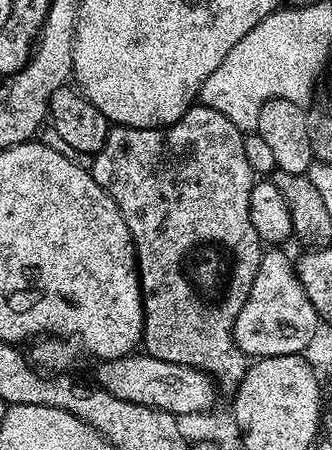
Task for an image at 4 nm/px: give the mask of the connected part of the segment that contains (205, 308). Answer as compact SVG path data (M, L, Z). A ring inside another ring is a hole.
M195 104L186 111L184 116L180 116L178 122L173 122L171 126L164 126L157 130L149 130L148 128L132 128L131 126L114 126L110 131L108 140L104 140L104 148L100 148L98 154L93 155L92 161L89 163L88 169L90 175L96 180L96 184L100 184L100 188L104 188L104 192L108 192L108 196L112 196L112 200L120 208L120 212L124 216L124 224L128 224L128 232L134 237L134 255L138 257L138 279L142 285L142 307L144 308L144 328L142 329L141 345L144 347L145 353L152 355L156 360L168 360L172 364L184 364L185 366L195 366L197 370L202 370L205 374L210 375L211 379L219 387L222 386L227 392L233 392L238 389L248 369L248 359L244 351L234 342L234 325L236 324L236 316L240 316L240 308L244 308L244 300L248 300L248 292L252 292L252 280L256 280L256 272L260 268L260 260L264 253L264 243L256 236L256 228L252 228L252 216L248 216L248 196L252 196L252 188L254 187L256 176L252 172L252 168L248 168L248 159L244 156L244 134L236 128L236 124L232 124L232 120L228 120L228 116L224 116L220 112L216 112L212 108Z

